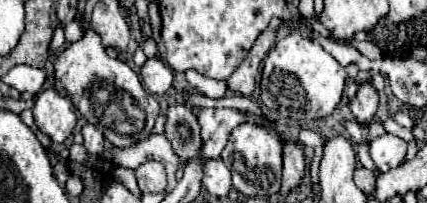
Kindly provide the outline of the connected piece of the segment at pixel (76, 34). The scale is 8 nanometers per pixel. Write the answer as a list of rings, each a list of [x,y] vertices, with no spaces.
[[[76,20],[65,25],[63,30],[65,35],[65,43],[64,46],[62,46],[62,48],[59,50],[59,53],[57,53],[55,56],[60,54],[68,45],[76,42],[82,37],[82,33],[80,32],[80,25]]]

